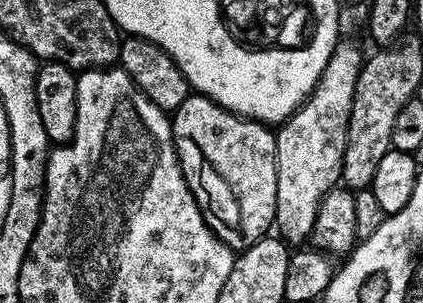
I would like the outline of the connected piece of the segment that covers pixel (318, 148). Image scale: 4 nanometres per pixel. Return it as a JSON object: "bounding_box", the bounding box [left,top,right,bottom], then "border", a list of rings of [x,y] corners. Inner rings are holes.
{"bounding_box":[274,37,366,245],"border":[[[341,37],[336,40],[336,48],[334,53],[330,57],[330,61],[326,65],[326,69],[322,73],[322,77],[316,82],[316,89],[311,95],[305,99],[304,103],[290,116],[285,119],[283,123],[279,124],[278,130],[275,132],[276,137],[276,218],[274,220],[275,226],[280,226],[279,234],[283,236],[285,240],[298,243],[296,245],[303,244],[305,240],[309,238],[314,229],[314,217],[318,215],[318,205],[322,201],[322,197],[329,189],[337,186],[341,182],[342,176],[340,170],[342,169],[342,161],[344,160],[344,154],[346,153],[346,133],[348,132],[348,126],[350,125],[350,109],[352,108],[352,98],[354,97],[354,85],[358,85],[358,73],[361,67],[364,65],[366,55],[365,52],[360,52],[360,43],[356,39],[347,39],[347,37]]]}

